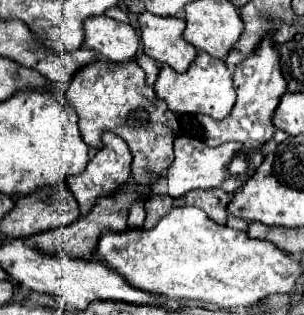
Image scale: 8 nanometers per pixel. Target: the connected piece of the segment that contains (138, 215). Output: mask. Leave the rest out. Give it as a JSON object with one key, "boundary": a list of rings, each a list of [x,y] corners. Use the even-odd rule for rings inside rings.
{"boundary":[[[138,202],[138,204],[132,204],[132,206],[130,206],[128,226],[130,226],[130,228],[142,228],[142,224],[144,224],[144,204]]]}

